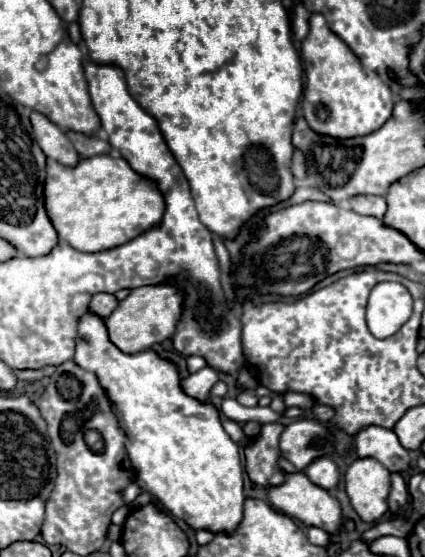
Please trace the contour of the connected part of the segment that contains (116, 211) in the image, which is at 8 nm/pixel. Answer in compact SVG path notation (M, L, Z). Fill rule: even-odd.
M96 154L90 158L80 158L80 162L72 166L64 166L52 158L46 160L46 182L44 182L44 208L48 210L48 218L58 232L58 238L68 242L72 248L80 252L102 252L116 248L154 224L162 220L164 214L164 198L154 182L136 174L124 158L114 158L108 154Z

